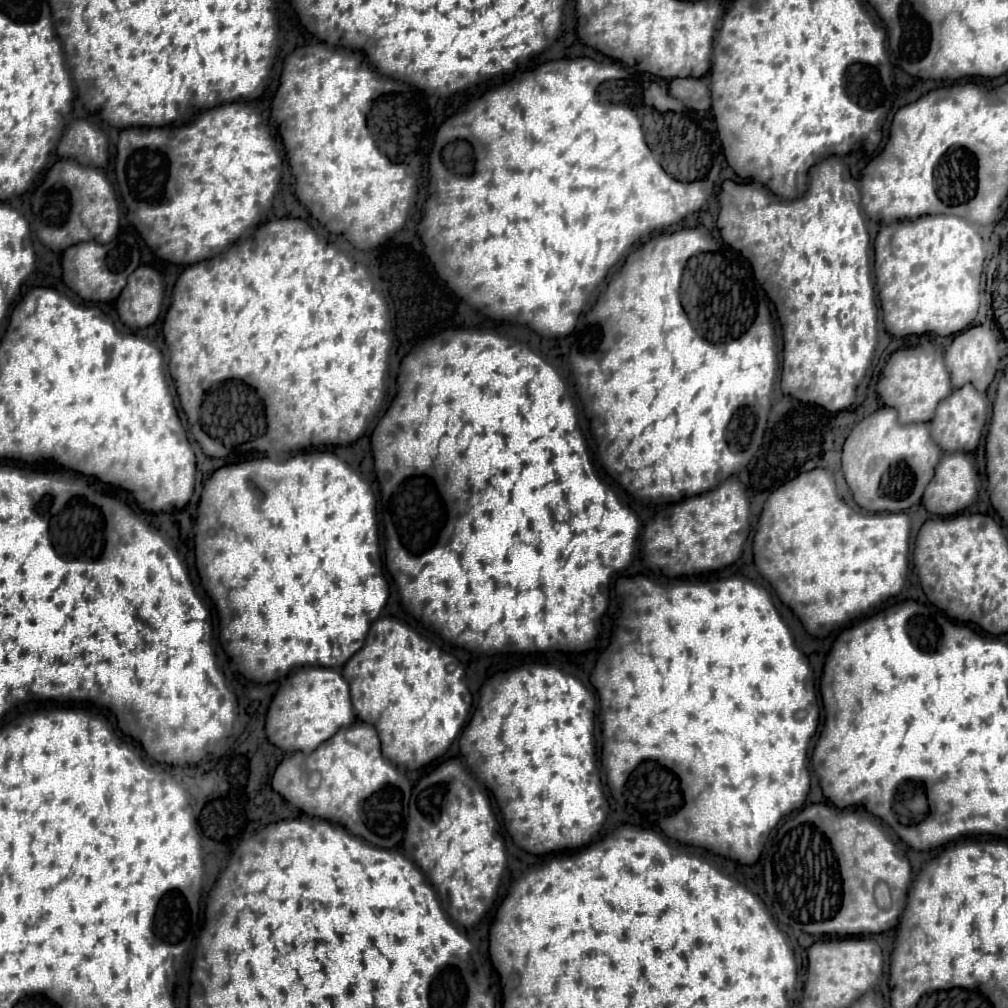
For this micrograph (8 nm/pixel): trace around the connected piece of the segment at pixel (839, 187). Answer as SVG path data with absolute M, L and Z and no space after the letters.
M826 157L810 169L808 191L792 201L770 201L764 205L766 189L758 185L734 185L726 181L720 197L734 197L720 205L718 231L722 239L752 263L756 281L762 283L780 317L784 335L782 393L800 403L826 411L844 411L856 401L856 389L864 379L877 344L877 305L870 281L870 237L860 213L860 189L840 157Z

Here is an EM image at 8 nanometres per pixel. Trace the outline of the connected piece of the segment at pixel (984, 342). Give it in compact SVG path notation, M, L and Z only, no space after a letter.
M990 325L970 327L958 333L952 345L946 349L946 367L952 377L952 385L956 389L960 389L964 383L972 383L980 393L986 393L988 385L996 375L996 363L1000 363L1000 349L998 349L998 337L994 335Z

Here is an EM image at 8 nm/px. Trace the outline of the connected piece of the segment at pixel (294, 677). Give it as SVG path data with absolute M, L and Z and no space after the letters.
M300 667L276 691L266 715L266 735L272 745L286 753L300 749L314 751L338 729L350 727L352 723L354 711L350 703L348 681L334 669Z

